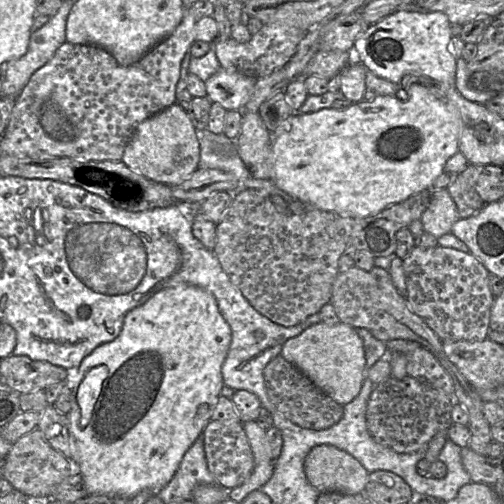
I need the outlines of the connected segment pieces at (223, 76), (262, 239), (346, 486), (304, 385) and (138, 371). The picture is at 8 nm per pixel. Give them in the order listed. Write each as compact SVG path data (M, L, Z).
M220 67L204 83L212 103L220 104L226 111L243 111L253 93L256 80Z
M247 189L233 193L233 201L216 225L213 252L230 281L252 307L272 322L295 326L330 302L332 285L339 272L338 260L348 245L354 218L307 206L301 214L285 215L270 200L265 190Z
M329 444L314 446L304 460L308 482L320 493L364 493L368 472L349 453Z
M280 354L263 371L266 393L276 409L292 423L306 429L322 430L336 424L343 415L343 406L318 388L305 374Z
M181 284L171 287L165 287L157 292L155 292L148 300L146 300L143 304L131 309L124 318L123 326L120 334L111 342L107 342L101 344L96 347L90 354L88 354L80 363L76 370L68 370L75 371L75 384L72 389L71 395L71 410L67 414L69 422L70 422L70 432L74 438L77 450L78 450L78 463L73 464L78 472L82 475L85 485L87 487L89 495L100 495L100 496L108 496L108 497L129 497L133 496L143 490L157 490L160 491L167 483L171 480L176 470L179 467L179 464L186 453L186 451L191 447L197 437L202 433L203 429L209 423L214 407L217 403L218 397L220 395L220 390L224 385L222 378L222 365L227 355L230 342L232 338L232 333L229 324L226 322L224 317L219 311L216 300L213 295L197 286Z

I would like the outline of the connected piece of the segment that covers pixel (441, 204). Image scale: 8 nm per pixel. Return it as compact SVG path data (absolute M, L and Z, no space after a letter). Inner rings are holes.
M432 190L431 200L420 218L424 230L439 238L450 233L453 224L459 219L455 202L448 190Z

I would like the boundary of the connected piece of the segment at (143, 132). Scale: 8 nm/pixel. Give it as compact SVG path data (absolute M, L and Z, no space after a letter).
M174 103L135 128L125 146L121 161L133 172L147 179L174 186L184 182L198 169L199 160L198 131L187 112L181 105Z

